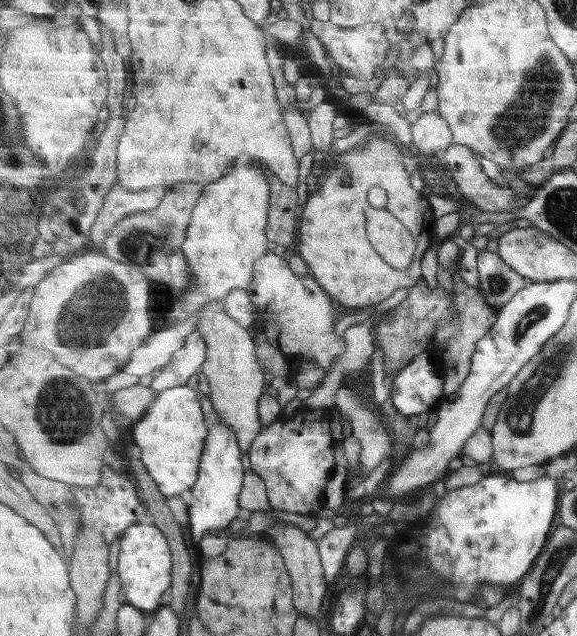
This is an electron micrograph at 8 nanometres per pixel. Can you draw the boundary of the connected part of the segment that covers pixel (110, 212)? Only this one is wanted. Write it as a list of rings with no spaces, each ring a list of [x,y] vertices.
[[[117,179],[104,198],[104,206],[91,230],[91,240],[96,246],[104,245],[118,222],[132,213],[155,211],[162,205],[168,190],[168,186],[154,186],[152,189],[132,192]]]

